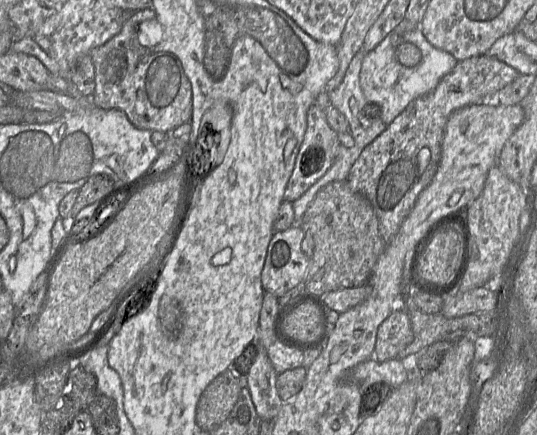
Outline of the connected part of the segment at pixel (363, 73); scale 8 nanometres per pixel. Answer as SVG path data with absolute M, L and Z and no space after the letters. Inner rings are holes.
M403 19L382 42L364 56L359 75L360 86L367 102L379 105L380 118L389 125L410 102L433 91L441 79L454 69L457 62L453 55L434 47L424 37L420 24ZM403 42L411 43L420 50L422 58L418 65L405 67L398 62L395 51Z

